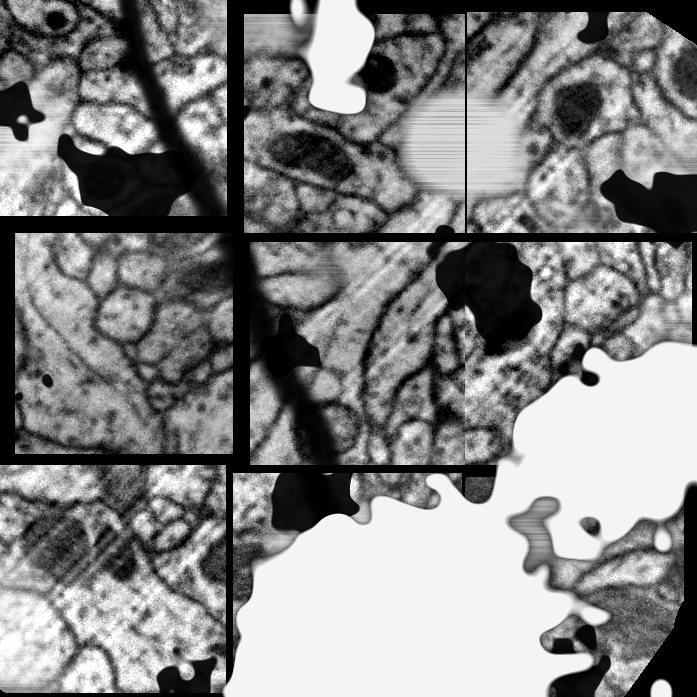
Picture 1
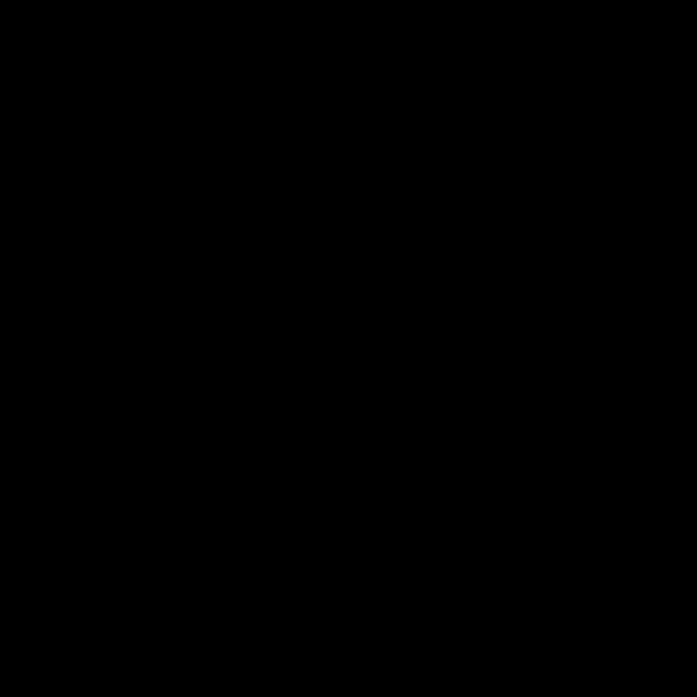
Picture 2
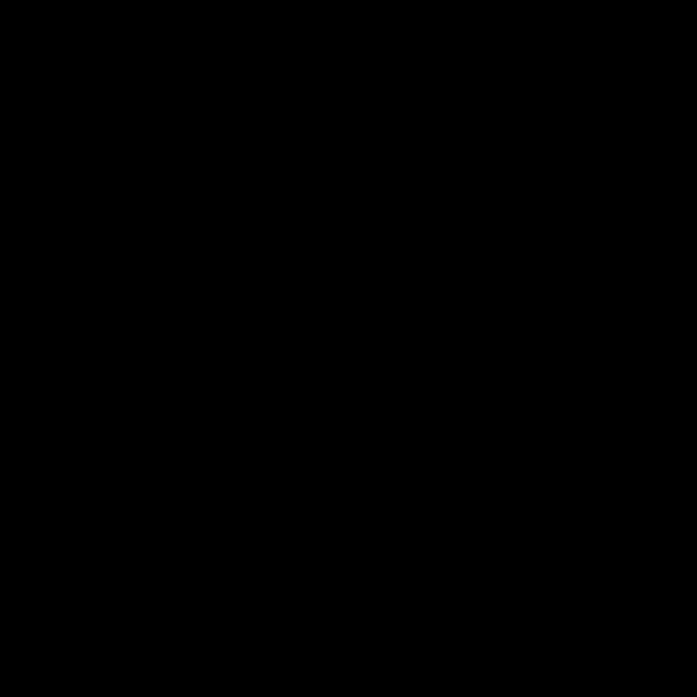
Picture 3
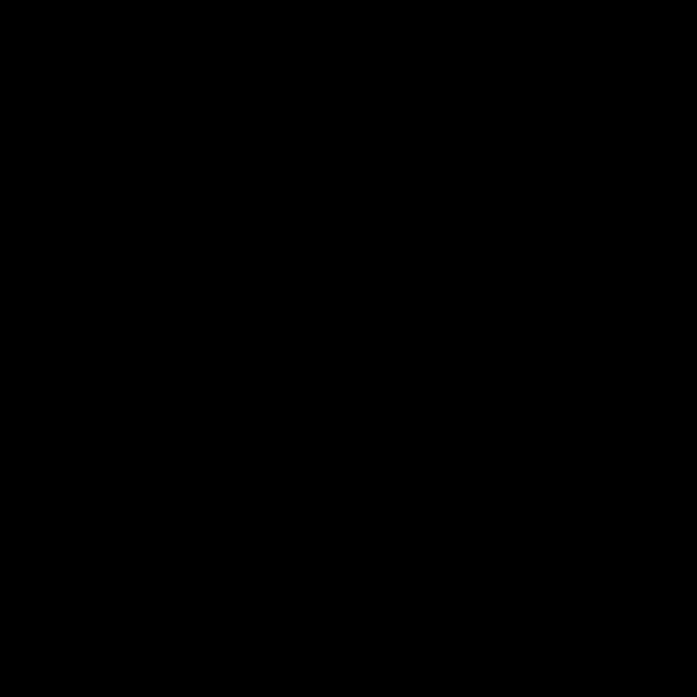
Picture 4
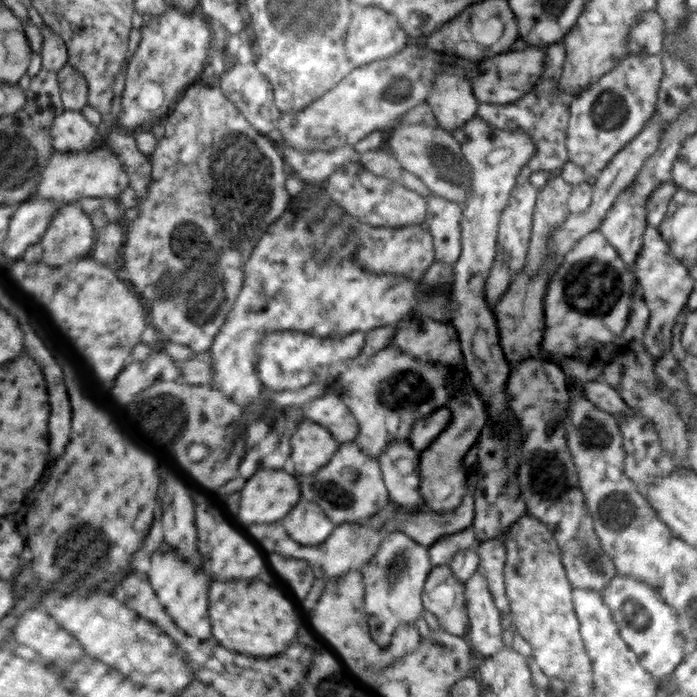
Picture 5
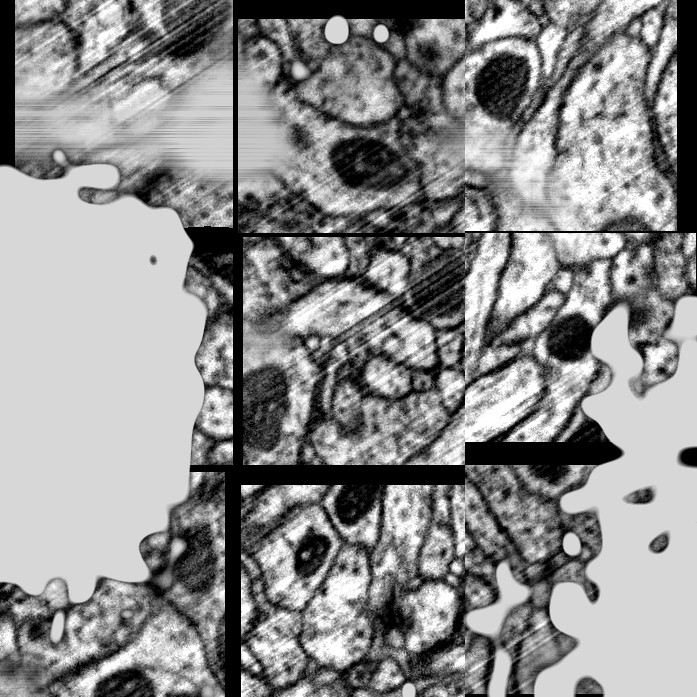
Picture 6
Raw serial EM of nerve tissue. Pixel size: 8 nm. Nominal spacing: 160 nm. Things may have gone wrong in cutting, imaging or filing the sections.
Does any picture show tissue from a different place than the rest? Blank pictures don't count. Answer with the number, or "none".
none

